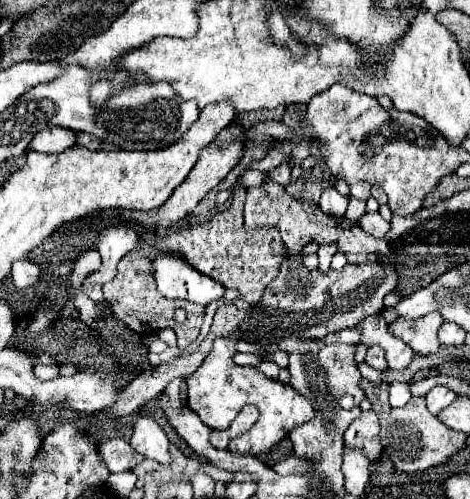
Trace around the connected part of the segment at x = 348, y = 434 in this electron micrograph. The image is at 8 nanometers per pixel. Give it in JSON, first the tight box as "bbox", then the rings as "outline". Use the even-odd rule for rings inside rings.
{"bbox":[345,411,381,473],"outline":[[[365,411],[355,419],[349,429],[345,431],[345,447],[359,449],[371,461],[371,473],[377,471],[377,463],[381,457],[381,443],[379,440],[380,423],[375,411]]]}

